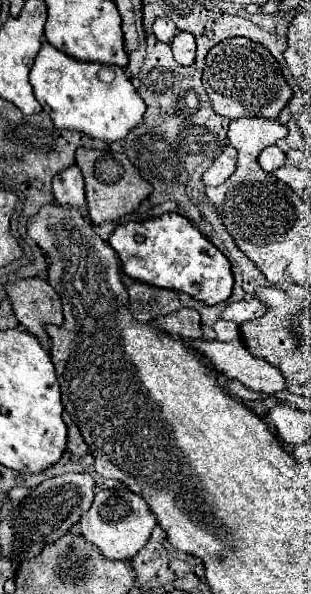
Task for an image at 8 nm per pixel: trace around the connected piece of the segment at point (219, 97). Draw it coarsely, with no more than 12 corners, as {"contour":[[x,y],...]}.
{"contour":[[247,38],[209,50],[203,86],[229,120],[277,118],[293,94]]}

